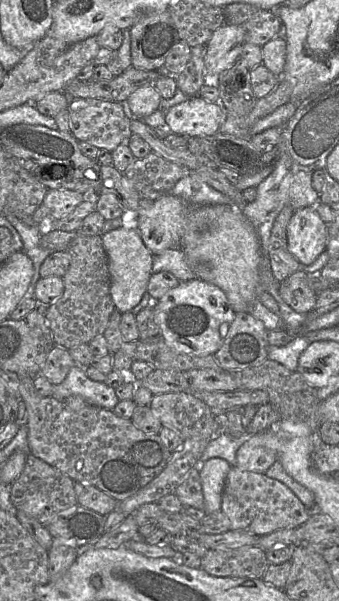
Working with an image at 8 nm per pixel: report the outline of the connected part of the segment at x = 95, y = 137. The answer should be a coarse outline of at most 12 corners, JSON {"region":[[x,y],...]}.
{"region":[[70,99],[71,134],[112,152],[132,135],[122,102]]}

